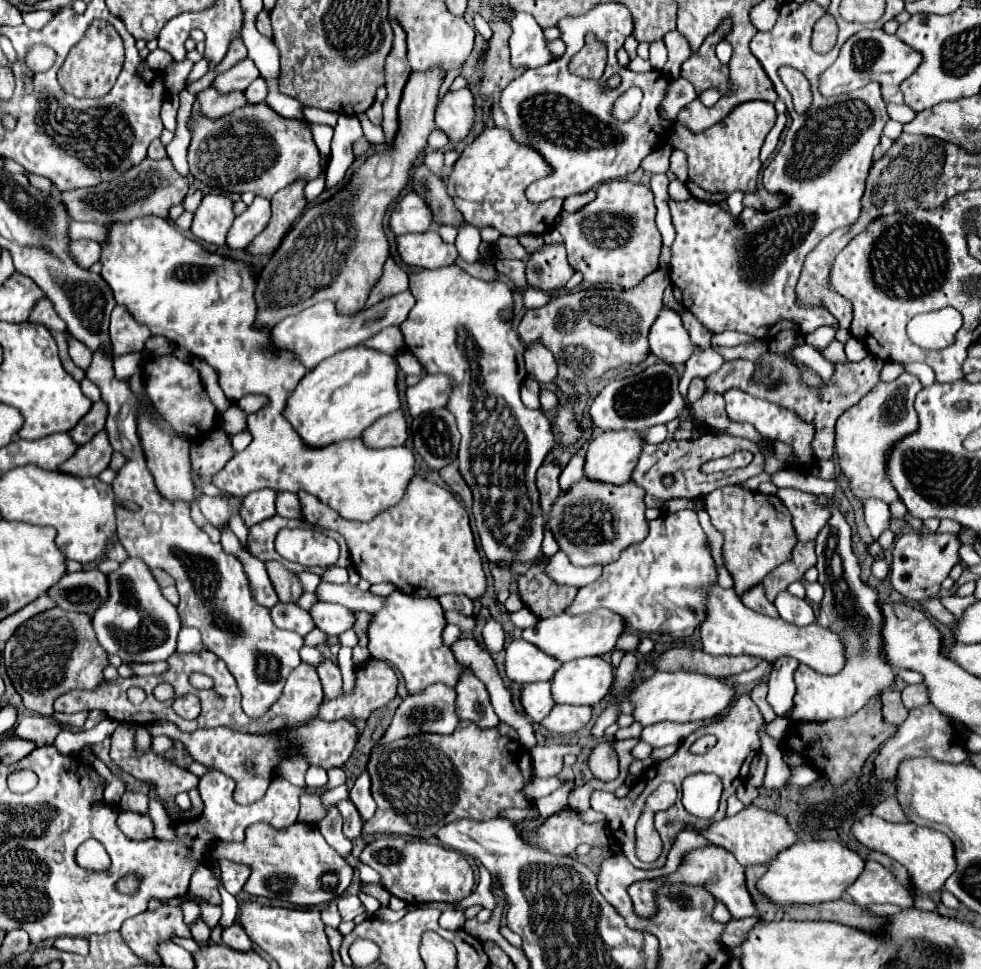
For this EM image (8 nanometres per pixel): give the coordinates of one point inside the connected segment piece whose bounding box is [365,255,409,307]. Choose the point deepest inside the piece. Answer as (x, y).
(394, 279)

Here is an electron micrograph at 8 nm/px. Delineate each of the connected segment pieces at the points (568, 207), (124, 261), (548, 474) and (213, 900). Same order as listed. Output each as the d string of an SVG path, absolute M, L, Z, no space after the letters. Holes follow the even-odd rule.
M593 189L587 191L587 193L583 193L583 195L577 195L577 197L567 197L565 203L563 203L563 211L575 213L575 211L579 211L581 207L585 207L585 203L591 203L593 199L595 199L595 191L593 191Z
M143 217L137 221L131 221L129 225L111 225L111 237L107 243L101 243L101 263L103 271L101 275L113 289L115 301L119 305L125 305L129 311L133 311L133 317L151 327L153 335L163 335L169 341L173 341L177 347L187 349L193 357L201 357L207 361L219 377L219 387L225 391L229 399L241 399L243 395L257 393L267 397L267 405L263 405L259 411L253 413L253 417L247 417L249 433L253 435L253 441L249 447L241 453L237 453L221 473L211 479L215 487L227 493L237 493L237 497L245 497L251 491L259 489L277 489L277 491L307 491L315 495L319 501L331 505L341 517L351 521L371 521L379 513L387 511L389 507L397 505L409 481L415 475L415 457L413 451L405 445L399 447L385 447L385 449L371 449L363 443L361 437L357 439L343 439L325 447L309 447L303 443L299 433L293 429L293 425L285 419L285 403L289 393L297 387L297 383L305 377L309 371L293 351L287 349L273 349L271 345L271 327L259 327L255 325L257 319L257 303L255 303L255 287L259 279L259 265L247 263L247 261L235 261L217 253L205 249L185 237L177 227L169 225L167 221L161 221L159 217ZM191 267L203 267L205 273L201 279L191 277Z
M553 463L549 465L543 465L539 471L537 471L537 489L539 489L539 505L541 505L541 511L547 515L553 501L559 497L561 493L561 487L559 487L559 475L561 475L561 469Z
M197 869L197 873L193 873L189 893L185 893L183 897L170 899L165 905L181 905L183 901L205 901L209 905L221 905L219 881L215 879L211 869Z

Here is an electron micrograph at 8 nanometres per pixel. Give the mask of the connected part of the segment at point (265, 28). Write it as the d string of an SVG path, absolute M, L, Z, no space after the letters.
M265 9L257 15L257 23L255 23L255 27L257 27L257 31L259 31L259 33L265 33L265 37L269 37L269 39L271 39L273 31L271 31L271 25L269 25L269 13L267 13Z

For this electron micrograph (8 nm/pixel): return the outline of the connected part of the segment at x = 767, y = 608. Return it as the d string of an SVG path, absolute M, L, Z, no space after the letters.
M757 585L757 589L745 593L745 597L741 597L741 601L751 611L757 611L757 613L763 613L763 615L769 615L769 617L777 617L777 609L775 609L773 603L767 601L765 591L761 591L761 585Z

